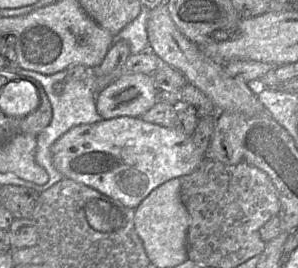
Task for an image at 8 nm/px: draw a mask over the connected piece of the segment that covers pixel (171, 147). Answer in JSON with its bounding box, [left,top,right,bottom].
[51,116,205,209]

